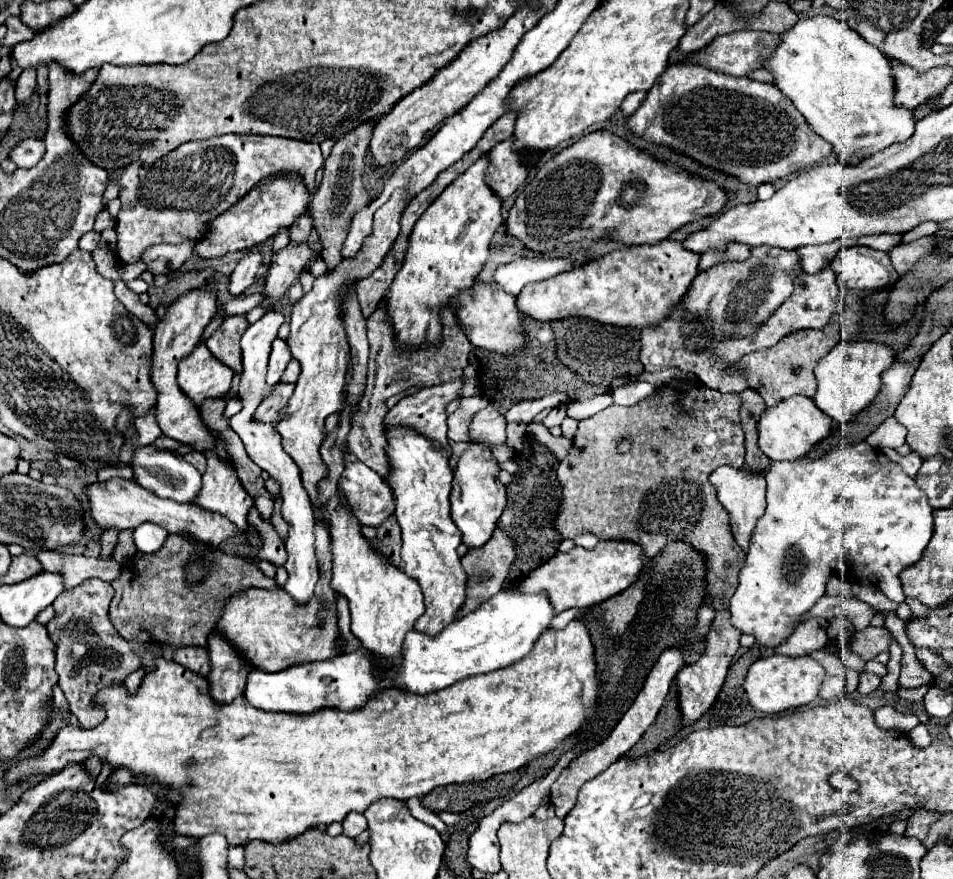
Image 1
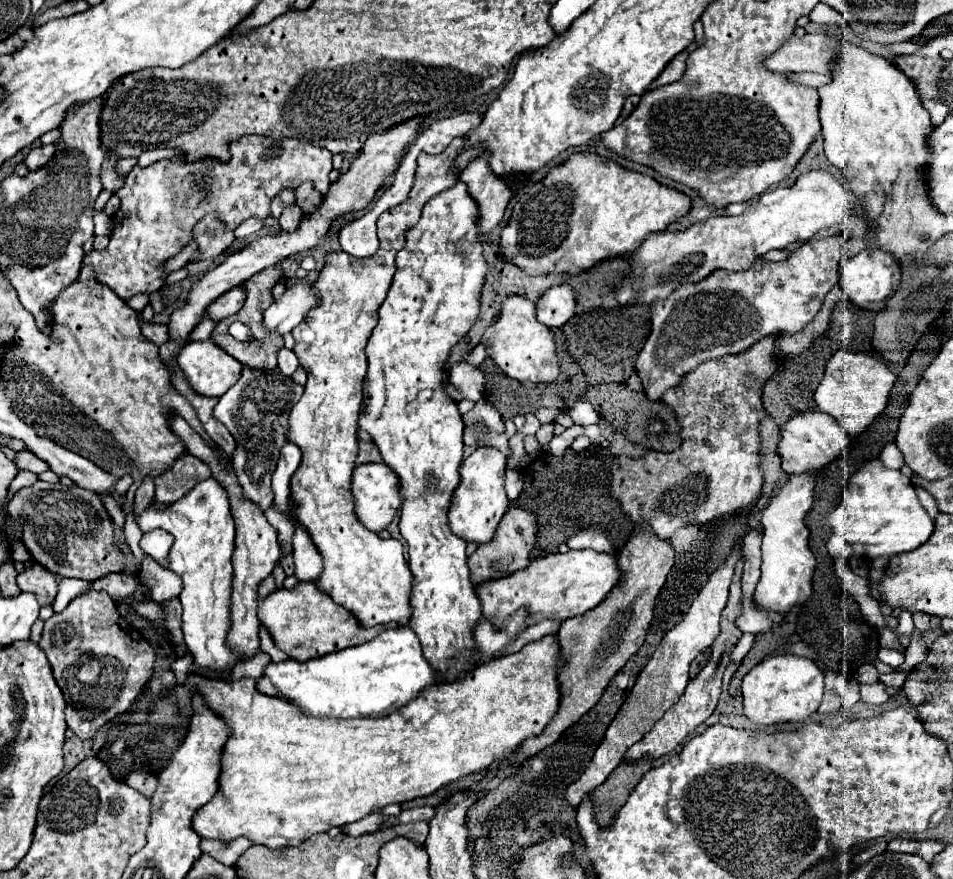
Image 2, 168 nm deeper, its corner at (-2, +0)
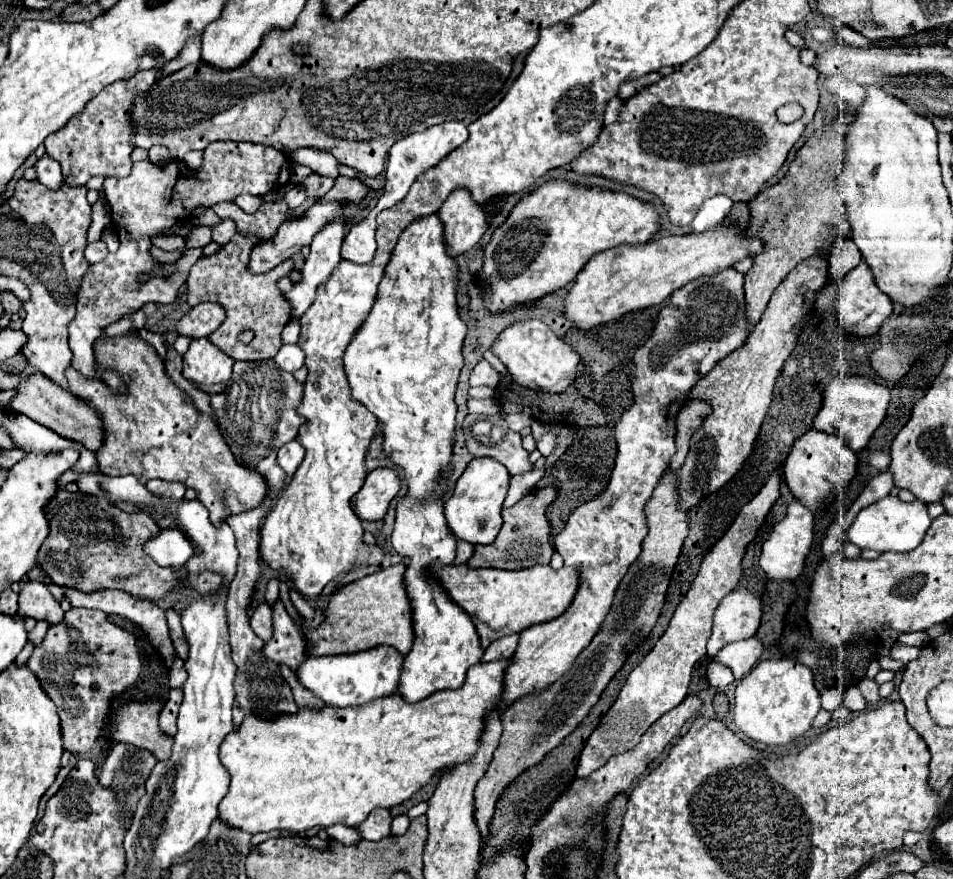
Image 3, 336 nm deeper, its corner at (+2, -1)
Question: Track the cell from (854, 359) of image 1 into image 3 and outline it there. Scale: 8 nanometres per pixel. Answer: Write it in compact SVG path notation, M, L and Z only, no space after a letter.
M843 377L843 379L833 379L825 393L823 393L823 405L813 421L813 427L823 433L833 433L845 441L849 449L855 453L863 451L877 431L877 427L883 423L887 415L887 407L891 401L891 393L885 385L875 383L869 377Z

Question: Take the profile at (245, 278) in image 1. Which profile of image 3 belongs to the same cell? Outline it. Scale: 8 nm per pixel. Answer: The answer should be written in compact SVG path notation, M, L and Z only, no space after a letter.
M201 303L193 307L179 323L177 323L177 333L199 339L199 337L209 337L225 319L225 311L217 303Z

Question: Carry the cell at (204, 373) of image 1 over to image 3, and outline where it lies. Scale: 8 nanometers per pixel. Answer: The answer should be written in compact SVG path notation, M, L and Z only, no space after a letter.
M193 339L183 355L183 377L205 393L221 393L231 379L233 359L209 339Z

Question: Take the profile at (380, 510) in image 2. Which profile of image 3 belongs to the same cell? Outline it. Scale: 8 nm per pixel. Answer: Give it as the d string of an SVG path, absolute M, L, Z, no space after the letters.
M381 467L365 477L365 485L353 497L353 511L363 521L381 521L391 499L399 493L401 481L393 467Z

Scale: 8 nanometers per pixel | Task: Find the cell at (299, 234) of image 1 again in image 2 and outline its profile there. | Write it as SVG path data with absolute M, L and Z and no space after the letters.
M303 184L301 188L297 188L297 206L301 208L303 216L315 214L321 206L323 196L317 196L317 192L313 192L313 188L309 188L309 184Z

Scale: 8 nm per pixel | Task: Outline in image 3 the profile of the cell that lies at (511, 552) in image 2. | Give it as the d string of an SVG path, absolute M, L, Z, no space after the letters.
M547 485L531 491L517 505L503 509L503 527L491 545L475 545L475 553L469 559L469 567L493 567L493 569L527 569L533 565L549 565L553 557L551 525L547 519L547 507L555 501L557 487Z

